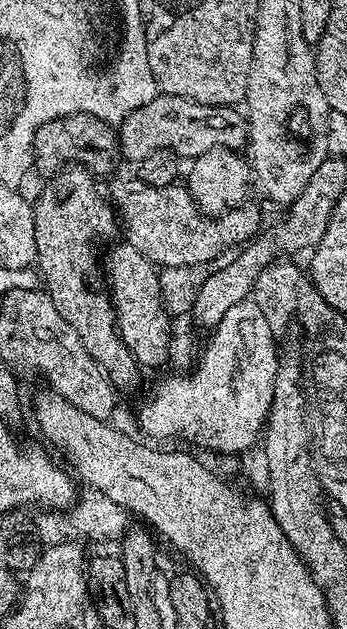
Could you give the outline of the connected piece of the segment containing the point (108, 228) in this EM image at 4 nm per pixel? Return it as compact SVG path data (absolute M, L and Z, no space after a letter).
M65 166L48 177L45 189L32 201L33 217L35 218L35 250L36 267L41 267L41 276L45 279L44 291L49 293L51 302L55 302L55 310L63 314L67 326L79 334L79 342L87 346L87 354L95 358L113 383L114 389L133 388L137 384L139 365L134 360L131 350L121 340L117 332L117 315L113 309L113 297L109 295L106 277L99 267L97 244L104 240L113 242L119 236L119 217L110 201L97 189L98 177L88 172L83 166Z

